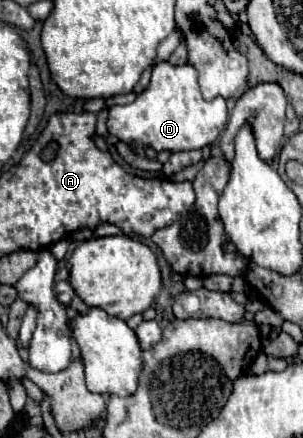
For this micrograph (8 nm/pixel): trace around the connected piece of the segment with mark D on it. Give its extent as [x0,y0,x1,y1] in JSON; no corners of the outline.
[107,63,227,151]

